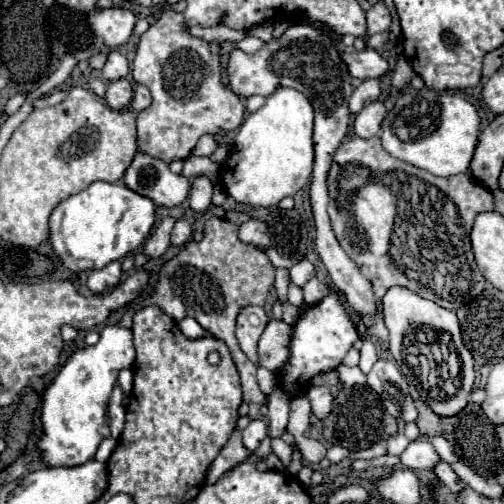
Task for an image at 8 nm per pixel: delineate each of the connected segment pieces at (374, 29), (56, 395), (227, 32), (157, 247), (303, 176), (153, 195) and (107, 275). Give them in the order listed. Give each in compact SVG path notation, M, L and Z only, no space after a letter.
M376 3L366 11L366 35L374 35L374 33L382 33L388 31L390 27L390 13L386 9L384 3Z
M106 325L100 331L96 345L76 349L66 359L42 397L42 435L36 445L48 467L72 467L94 459L100 441L110 437L108 401L112 387L116 385L118 373L134 363L134 357L132 331L118 325Z
M196 25L190 29L190 33L196 37L202 37L204 41L230 41L230 43L238 43L248 35L248 31L234 31L226 25L218 25L218 27Z
M164 217L156 225L156 229L150 233L150 237L146 239L146 243L142 247L142 255L150 257L150 259L158 259L168 249L168 245L170 245L170 231L172 231L174 223L176 223L176 219Z
M282 87L270 97L266 97L266 105L250 113L238 129L238 135L234 139L234 151L224 163L224 173L222 173L226 193L234 201L250 207L274 207L278 205L280 199L294 197L304 185L308 185L312 177L312 163L314 163L312 127L314 127L314 111L310 101L300 91Z
M136 153L130 167L122 177L124 185L138 195L152 199L160 207L176 207L190 193L190 181L184 175L176 175L168 169L168 163Z
M112 261L112 263L108 263L104 269L92 271L90 277L88 277L88 283L86 283L88 289L90 289L92 293L102 293L104 289L110 289L110 287L118 285L120 275L122 275L120 265L122 265L120 261Z

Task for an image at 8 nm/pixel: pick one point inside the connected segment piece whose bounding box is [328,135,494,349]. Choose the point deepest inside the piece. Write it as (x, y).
(416, 226)

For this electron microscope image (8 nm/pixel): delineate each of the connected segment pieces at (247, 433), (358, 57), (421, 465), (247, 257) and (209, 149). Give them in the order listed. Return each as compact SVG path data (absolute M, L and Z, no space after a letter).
M256 419L256 421L250 421L250 425L242 431L242 443L248 451L256 451L260 441L268 435L268 429L266 429L266 423L262 419Z
M366 47L364 51L354 51L354 53L340 53L342 61L348 65L350 77L356 79L378 79L388 71L386 59L382 59L374 49Z
M416 439L416 441L410 441L410 445L404 449L404 453L400 455L400 461L408 469L432 471L438 465L440 455L434 451L432 443Z
M212 217L206 221L206 235L202 241L186 243L172 259L168 259L160 271L158 281L150 297L142 305L158 305L174 321L182 321L186 315L196 319L208 333L222 339L240 371L242 391L246 403L266 403L266 395L256 381L256 365L240 351L236 341L236 315L246 305L264 305L270 287L274 285L274 265L260 249L242 243L238 239L238 225Z
M204 135L198 143L196 143L196 147L194 147L194 155L212 155L214 153L214 149L218 147L218 143L216 143L216 139L212 137L212 135Z

